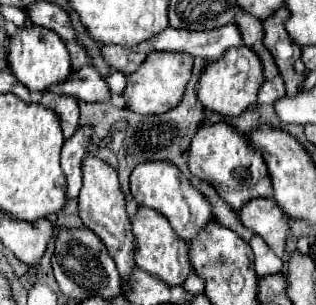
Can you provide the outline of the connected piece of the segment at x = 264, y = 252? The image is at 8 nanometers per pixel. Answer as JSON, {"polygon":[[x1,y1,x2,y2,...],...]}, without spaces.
{"polygon":[[255,235,249,245,251,245,253,255,255,255,253,267,255,267,259,277,273,275,273,273,279,273,283,269,283,261,269,249,269,245,259,235]]}

